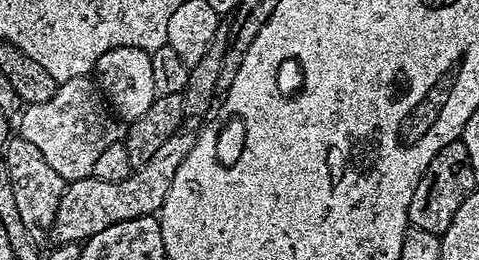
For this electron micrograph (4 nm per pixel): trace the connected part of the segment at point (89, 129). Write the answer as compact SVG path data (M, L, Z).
M90 76L62 82L56 86L56 91L51 99L45 103L26 106L20 112L17 129L21 137L35 142L41 155L48 160L49 167L52 167L53 171L61 175L64 182L67 183L91 176L93 163L97 161L97 158L106 148L122 140L123 137L122 122L110 109L97 83Z

